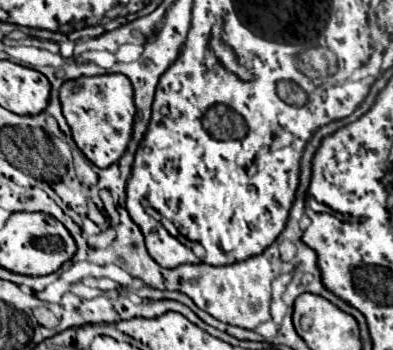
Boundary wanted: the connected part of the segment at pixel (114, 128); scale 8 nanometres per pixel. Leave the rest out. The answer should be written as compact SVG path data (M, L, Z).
M102 74L102 76L82 76L78 80L68 80L60 88L62 114L72 128L72 138L84 156L98 168L108 168L122 158L132 140L134 128L134 88L130 78L124 74Z

